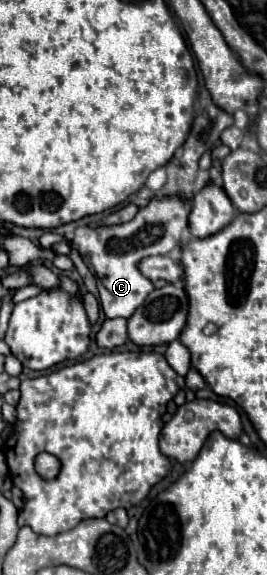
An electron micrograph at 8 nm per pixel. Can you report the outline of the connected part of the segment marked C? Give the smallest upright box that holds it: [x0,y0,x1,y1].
[70,196,190,318]

